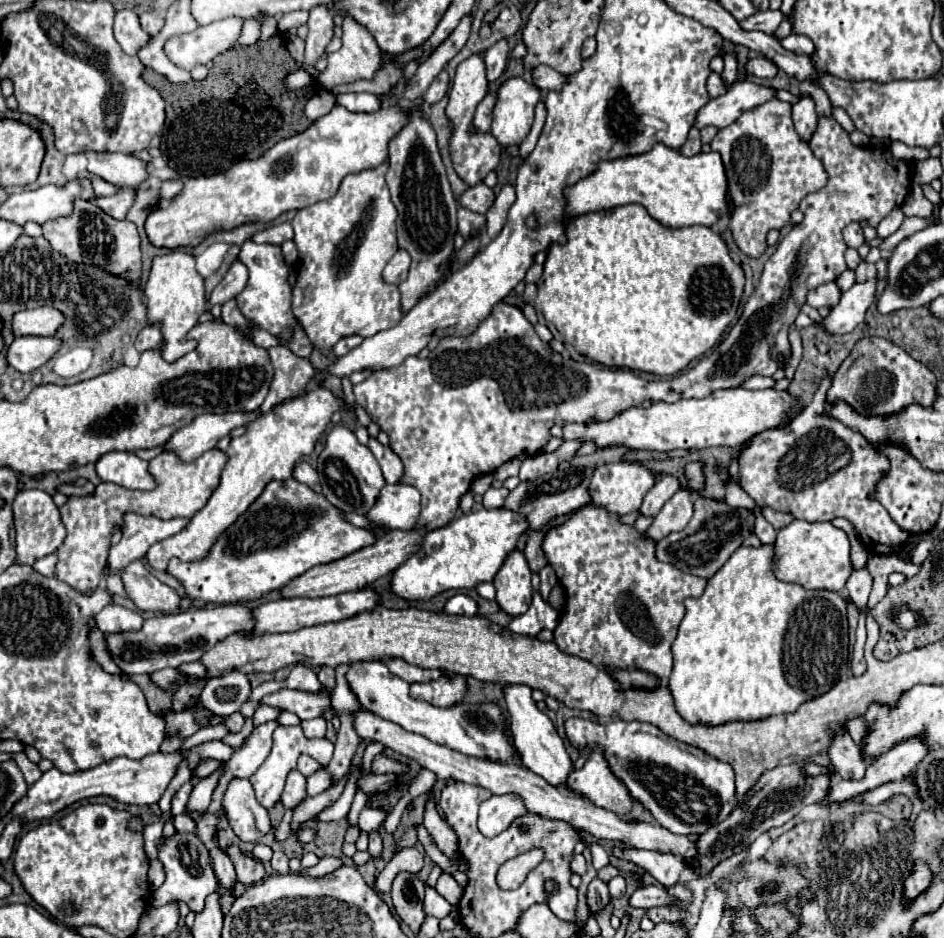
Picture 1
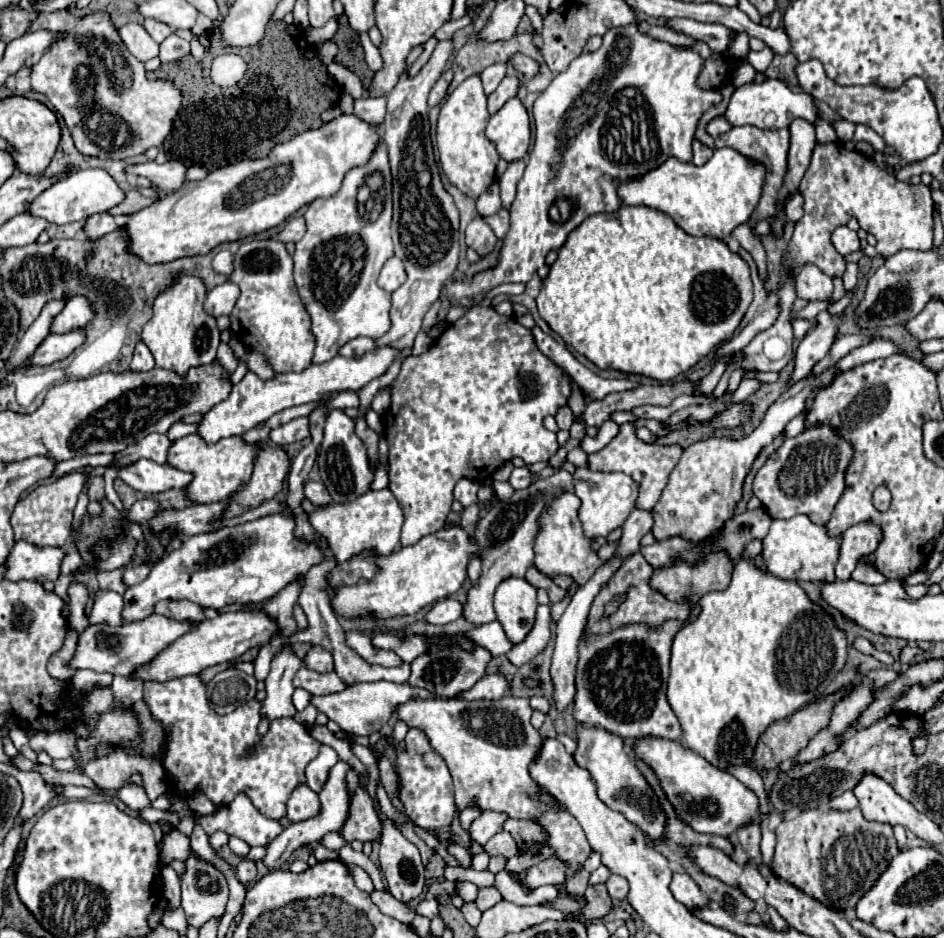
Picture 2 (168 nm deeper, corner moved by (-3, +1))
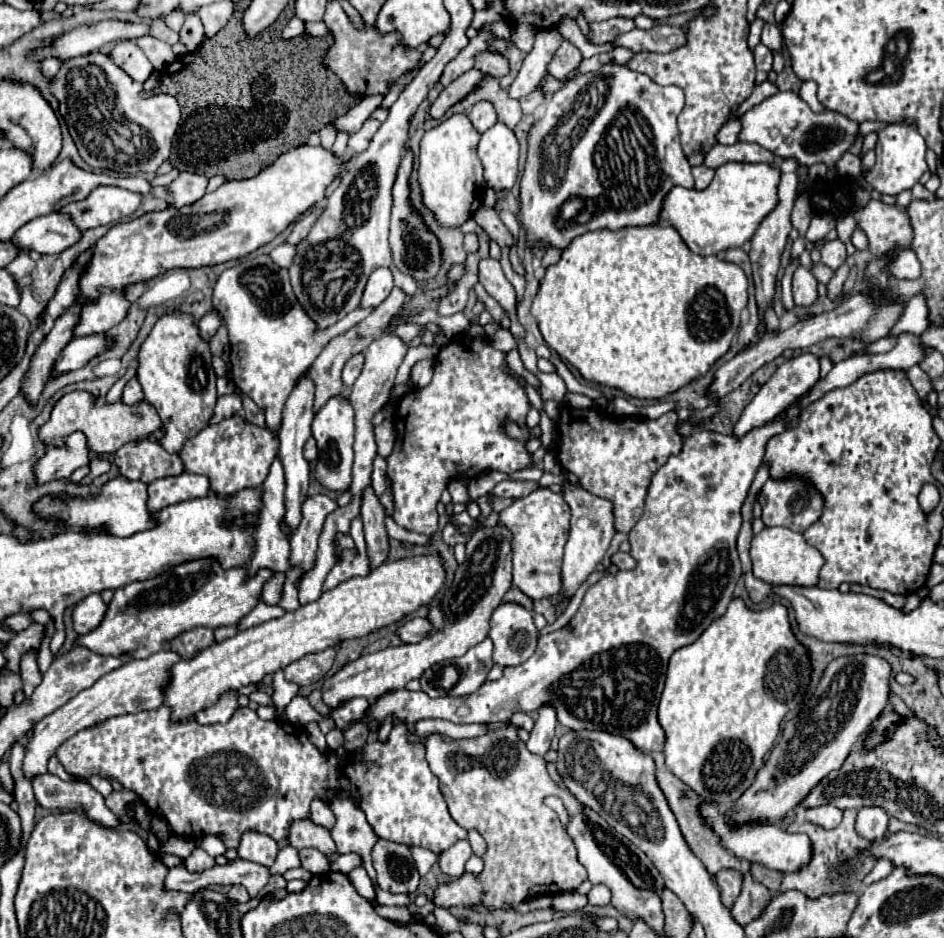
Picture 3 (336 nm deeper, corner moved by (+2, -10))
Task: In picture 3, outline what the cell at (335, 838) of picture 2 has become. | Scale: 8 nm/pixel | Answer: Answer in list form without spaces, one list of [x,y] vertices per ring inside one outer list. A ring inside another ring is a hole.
[[[313,847],[301,849],[299,855],[301,855],[303,869],[309,869],[313,875],[321,875],[321,873],[331,871],[331,859],[325,853],[321,853],[319,849],[313,849]]]

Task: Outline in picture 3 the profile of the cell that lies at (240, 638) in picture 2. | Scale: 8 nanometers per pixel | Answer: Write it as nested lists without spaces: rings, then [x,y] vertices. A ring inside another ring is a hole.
[[[173,649],[159,651],[155,655],[149,655],[147,659],[133,659],[127,665],[103,675],[93,687],[81,691],[77,697],[67,701],[63,707],[59,707],[51,715],[43,717],[35,727],[33,739],[25,747],[25,761],[23,761],[25,777],[33,779],[33,775],[37,775],[37,773],[45,773],[47,761],[55,753],[59,743],[63,743],[65,739],[69,739],[77,731],[93,727],[95,723],[99,723],[107,717],[161,707],[165,693],[167,693],[167,687],[171,683],[171,669],[179,661],[181,661],[181,655]]]

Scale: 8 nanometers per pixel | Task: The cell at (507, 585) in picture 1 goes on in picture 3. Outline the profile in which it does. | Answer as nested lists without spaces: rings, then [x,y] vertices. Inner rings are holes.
[[[501,603],[491,615],[493,661],[505,667],[525,663],[539,639],[539,631],[533,623],[533,613],[517,603]]]

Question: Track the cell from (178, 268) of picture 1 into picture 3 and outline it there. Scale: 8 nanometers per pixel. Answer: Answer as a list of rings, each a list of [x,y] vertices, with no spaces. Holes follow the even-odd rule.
[[[173,309],[155,323],[139,349],[137,377],[145,391],[145,399],[157,407],[163,419],[163,449],[179,453],[187,439],[195,437],[201,429],[207,427],[217,401],[209,343],[199,335],[199,327],[193,315]]]

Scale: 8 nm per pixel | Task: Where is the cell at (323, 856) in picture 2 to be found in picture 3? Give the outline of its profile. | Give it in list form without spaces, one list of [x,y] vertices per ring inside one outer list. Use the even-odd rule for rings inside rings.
[[[287,845],[287,847],[283,847],[283,849],[279,851],[275,863],[271,865],[271,873],[273,873],[273,875],[275,875],[275,873],[283,875],[287,869],[293,869],[293,867],[299,867],[299,865],[301,865],[299,851],[297,851],[295,847]]]

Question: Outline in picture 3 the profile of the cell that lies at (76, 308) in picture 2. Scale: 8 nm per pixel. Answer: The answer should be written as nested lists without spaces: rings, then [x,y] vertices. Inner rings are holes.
[[[106,287],[100,288],[100,291],[99,299],[83,301],[79,321],[73,329],[75,337],[105,333],[127,317],[129,301],[125,299],[123,291],[115,291]]]

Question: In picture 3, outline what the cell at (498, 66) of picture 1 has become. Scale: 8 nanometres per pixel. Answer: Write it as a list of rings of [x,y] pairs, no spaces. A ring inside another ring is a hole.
[[[479,101],[479,103],[475,103],[473,109],[469,111],[469,119],[471,119],[473,127],[475,127],[479,133],[487,131],[487,129],[493,127],[495,121],[497,121],[497,113],[495,113],[493,103],[491,103],[491,101]]]

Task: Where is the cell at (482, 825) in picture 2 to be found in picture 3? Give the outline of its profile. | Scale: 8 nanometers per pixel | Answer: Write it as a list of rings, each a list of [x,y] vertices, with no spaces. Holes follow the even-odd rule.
[[[467,839],[463,841],[457,841],[453,847],[449,847],[447,851],[443,851],[439,855],[439,865],[441,865],[441,871],[451,875],[451,877],[461,877],[463,875],[463,867],[467,863],[467,859],[473,855],[471,851],[471,845]]]

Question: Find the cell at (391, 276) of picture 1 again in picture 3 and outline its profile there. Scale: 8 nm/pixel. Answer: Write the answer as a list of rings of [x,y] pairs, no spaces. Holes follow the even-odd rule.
[[[381,267],[381,269],[375,269],[367,281],[367,287],[365,287],[365,293],[363,293],[363,303],[361,307],[377,307],[381,305],[389,293],[393,291],[395,287],[395,281],[393,281],[393,273],[389,267]]]

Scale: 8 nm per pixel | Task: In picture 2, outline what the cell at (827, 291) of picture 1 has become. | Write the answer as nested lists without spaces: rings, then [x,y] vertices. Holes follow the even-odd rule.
[[[806,264],[796,274],[796,292],[798,298],[808,302],[812,300],[826,300],[832,294],[832,280],[820,272],[814,264]]]

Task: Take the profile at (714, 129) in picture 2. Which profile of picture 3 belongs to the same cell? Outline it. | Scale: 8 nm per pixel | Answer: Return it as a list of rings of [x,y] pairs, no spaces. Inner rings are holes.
[[[735,119],[735,121],[731,121],[731,123],[725,123],[725,125],[717,131],[715,139],[717,139],[717,143],[731,145],[731,143],[737,141],[737,133],[739,133],[739,121]]]

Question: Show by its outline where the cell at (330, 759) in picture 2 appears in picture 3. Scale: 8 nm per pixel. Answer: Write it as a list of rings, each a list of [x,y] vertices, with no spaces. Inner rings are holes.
[[[315,797],[311,803],[311,819],[327,829],[331,829],[335,825],[335,815],[321,797]]]

